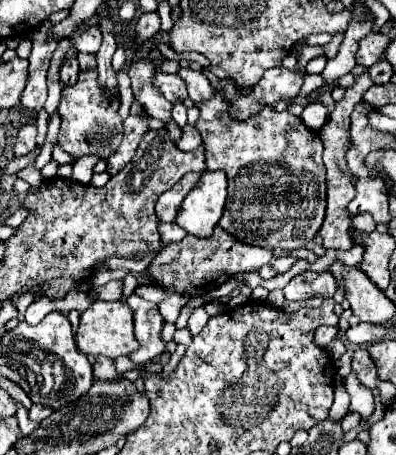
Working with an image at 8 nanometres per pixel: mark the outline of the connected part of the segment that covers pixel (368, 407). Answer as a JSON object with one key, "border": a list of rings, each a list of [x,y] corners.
{"border":[[[348,374],[348,376],[346,376],[346,390],[348,390],[350,398],[352,398],[350,410],[356,412],[356,414],[360,414],[362,420],[368,422],[368,418],[370,418],[372,412],[374,412],[374,396],[372,396],[372,392],[370,392],[368,388],[364,388],[364,386],[356,380],[354,374]]]}

